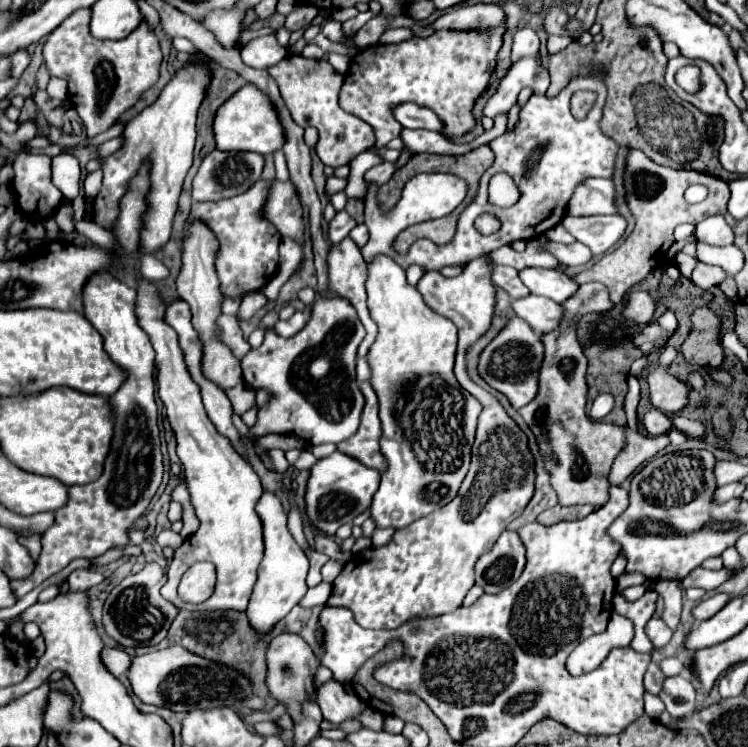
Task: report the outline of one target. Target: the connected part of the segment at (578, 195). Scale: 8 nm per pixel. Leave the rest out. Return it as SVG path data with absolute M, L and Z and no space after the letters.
M588 178L584 184L580 184L580 188L576 188L568 204L568 214L576 217L618 214L614 194L616 188L612 180Z

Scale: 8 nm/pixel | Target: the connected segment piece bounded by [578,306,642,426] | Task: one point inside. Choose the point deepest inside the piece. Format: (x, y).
(607, 337)

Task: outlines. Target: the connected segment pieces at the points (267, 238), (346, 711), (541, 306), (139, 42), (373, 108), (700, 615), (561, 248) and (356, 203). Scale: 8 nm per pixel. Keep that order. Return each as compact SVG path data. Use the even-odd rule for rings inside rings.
M260 180L248 192L238 194L234 198L192 204L190 218L202 218L220 240L216 270L220 276L220 288L224 296L234 298L234 296L246 296L248 292L260 290L278 270L278 244L282 236L276 232L276 228L272 228L272 224L260 220L260 208L264 206L264 192L268 190L268 186L270 182Z
M328 680L316 688L316 702L324 718L334 724L352 720L364 710L364 702L356 694L348 694L338 680Z
M536 294L514 300L512 306L514 306L516 316L524 318L532 326L532 330L538 334L552 332L554 328L560 326L564 318L564 308L560 304L556 304L550 298L536 296Z
M86 8L70 14L46 40L44 60L50 76L68 80L68 96L86 126L88 138L106 132L140 96L158 82L162 52L158 38L148 24L140 24L136 32L124 40L98 40L86 30Z
M504 24L490 32L438 30L430 38L410 38L400 44L364 48L352 58L340 90L340 106L374 128L376 148L382 148L400 136L403 126L393 117L392 108L404 102L432 108L446 124L446 138L462 136L474 126L472 106L486 90L492 68L496 66L504 30Z
M714 594L712 598L708 598L708 600L702 600L696 608L694 608L694 618L698 618L698 620L708 620L708 618L712 618L716 612L720 612L724 606L726 606L726 602L730 600L730 594Z
M574 242L574 244L548 244L548 250L558 258L558 262L570 264L570 266L580 266L592 260L592 252L588 246L584 246L582 242Z
M350 198L348 200L348 204L346 204L346 210L348 210L348 214L358 222L358 224L362 224L364 222L364 202L362 200L354 200L354 198Z

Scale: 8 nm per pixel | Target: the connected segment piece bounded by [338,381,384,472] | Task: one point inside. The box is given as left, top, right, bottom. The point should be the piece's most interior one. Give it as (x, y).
(365, 444)

